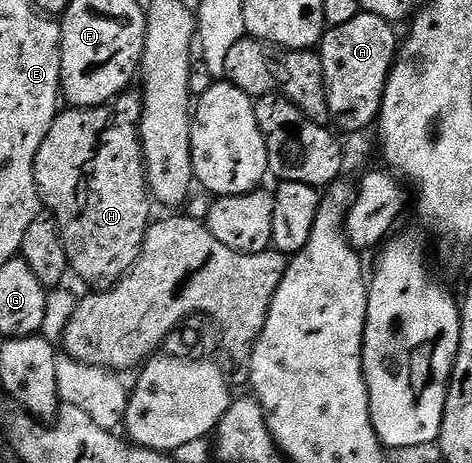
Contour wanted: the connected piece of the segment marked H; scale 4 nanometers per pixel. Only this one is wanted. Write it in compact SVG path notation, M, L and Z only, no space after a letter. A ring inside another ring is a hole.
M127 91L121 97L114 98L107 105L99 105L96 109L66 107L59 112L58 117L52 123L52 127L48 131L44 143L40 143L40 151L36 155L34 174L36 175L36 183L38 184L38 194L42 196L43 206L48 210L49 216L53 217L54 222L58 224L58 230L64 243L64 251L68 255L68 263L70 264L73 276L78 276L84 284L90 285L86 287L94 291L111 289L116 282L129 273L142 250L142 244L146 238L146 230L152 224L152 216L150 217L152 198L150 196L150 187L146 183L146 160L142 157L141 123L142 94L138 91Z

